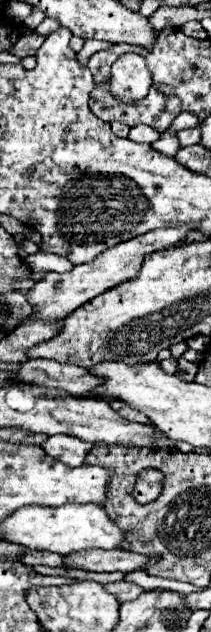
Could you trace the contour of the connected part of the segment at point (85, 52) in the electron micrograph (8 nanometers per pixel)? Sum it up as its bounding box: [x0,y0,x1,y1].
[76,41,110,67]

